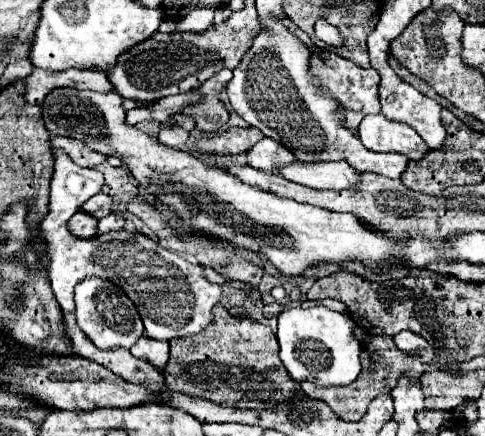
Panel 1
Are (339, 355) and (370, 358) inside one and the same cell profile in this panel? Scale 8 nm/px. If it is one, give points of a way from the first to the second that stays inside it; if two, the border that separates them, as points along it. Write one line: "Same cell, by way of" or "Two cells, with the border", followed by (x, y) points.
Two cells, with the border (299, 384), (304, 381), (311, 381), (324, 387), (348, 386), (352, 384), (359, 377), (362, 370), (360, 360), (362, 343)

